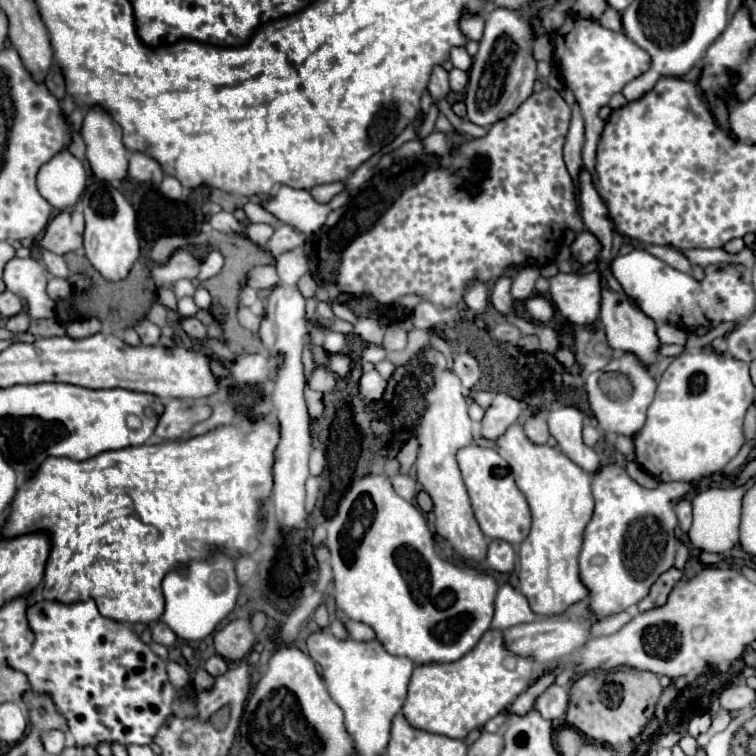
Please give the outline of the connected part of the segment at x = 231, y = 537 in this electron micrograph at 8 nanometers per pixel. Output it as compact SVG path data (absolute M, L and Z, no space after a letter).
M265 419L243 421L241 425L225 425L219 429L213 429L201 437L189 439L189 441L169 441L161 445L139 445L139 447L125 447L117 451L105 451L85 461L73 461L67 457L47 457L43 465L39 467L39 473L35 477L27 479L19 489L11 503L11 513L7 515L7 523L3 533L7 537L15 537L15 533L31 533L31 529L47 529L51 533L51 557L47 559L45 569L45 587L43 597L49 601L63 601L63 603L75 603L75 601L87 601L93 599L97 603L99 613L103 617L109 617L113 621L121 623L151 623L157 621L163 615L163 593L161 593L161 579L165 573L175 569L177 565L183 565L191 559L205 559L207 547L215 545L221 547L227 555L237 557L245 551L253 551L257 547L257 535L259 535L259 523L261 523L261 507L263 501L271 493L271 465L273 465L273 449L279 443L279 431L277 425L273 427Z

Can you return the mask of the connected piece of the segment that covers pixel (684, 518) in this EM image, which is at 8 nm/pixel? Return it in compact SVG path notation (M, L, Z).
M689 499L677 501L675 511L677 511L677 517L679 517L679 527L681 527L681 531L687 533L689 527L691 527L691 501L689 501Z

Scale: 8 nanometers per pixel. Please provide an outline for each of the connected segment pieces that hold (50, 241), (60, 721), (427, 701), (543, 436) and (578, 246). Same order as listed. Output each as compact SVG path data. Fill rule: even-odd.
M65 209L57 213L47 225L39 247L57 255L67 255L83 247L83 213L79 209Z
M27 691L23 695L23 701L27 703L29 709L29 717L31 717L31 725L37 731L49 731L49 729L61 729L67 731L67 721L65 717L57 711L53 699L49 693L35 693L35 691Z
M489 629L467 657L461 657L451 665L415 667L403 715L419 729L451 739L465 739L469 731L479 725L483 727L529 687L535 667L537 661L533 657L515 655L505 647L503 633L499 629Z
M533 413L527 421L525 421L525 435L533 441L533 443L547 443L549 439L549 431L547 431L547 421L541 413Z
M583 231L577 235L575 243L571 245L571 257L581 263L581 265L587 265L591 263L599 253L599 241L595 239L595 235Z

